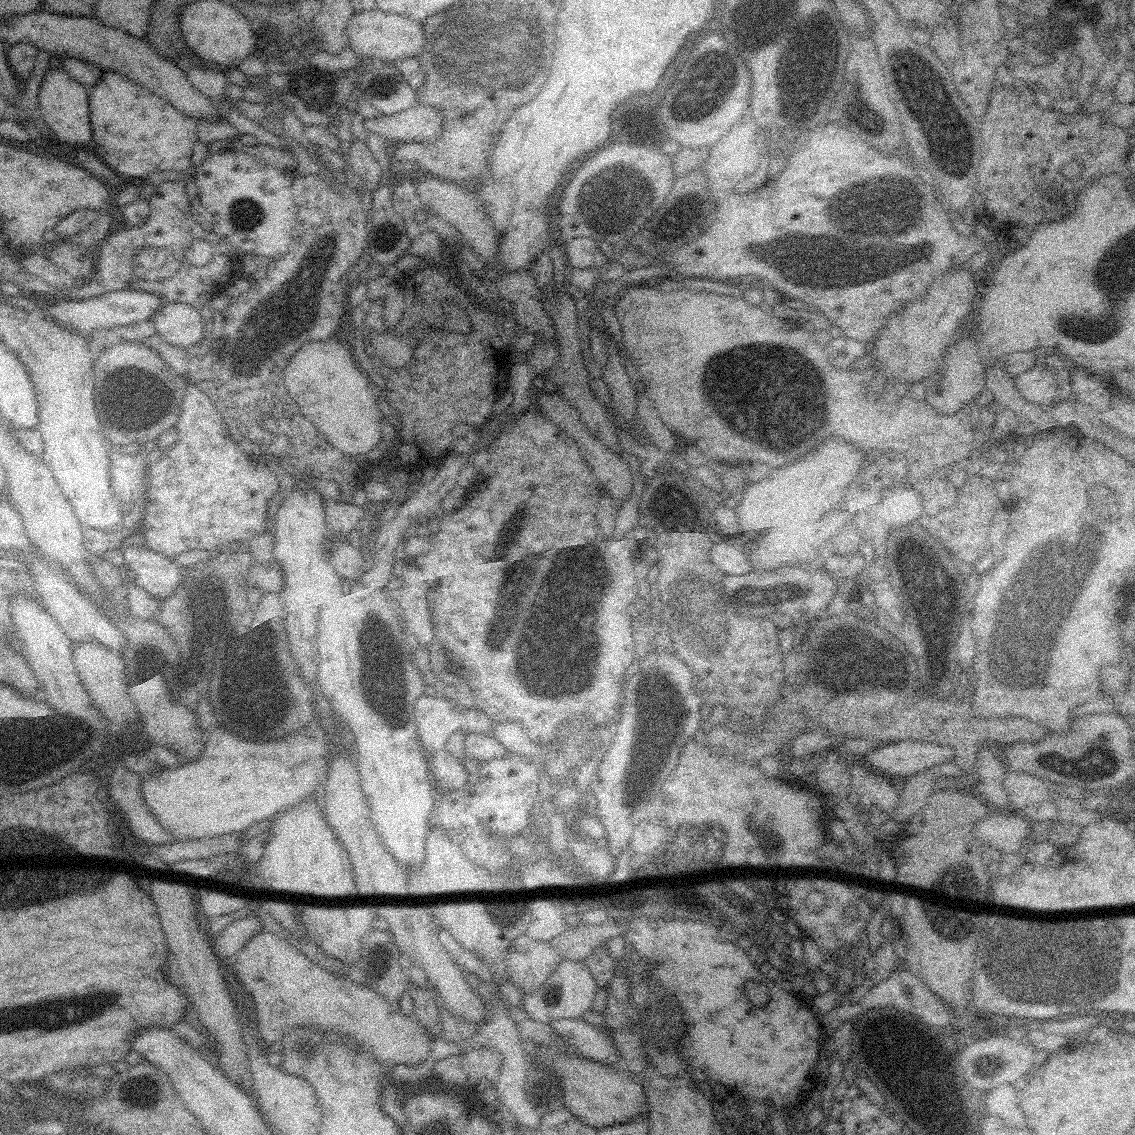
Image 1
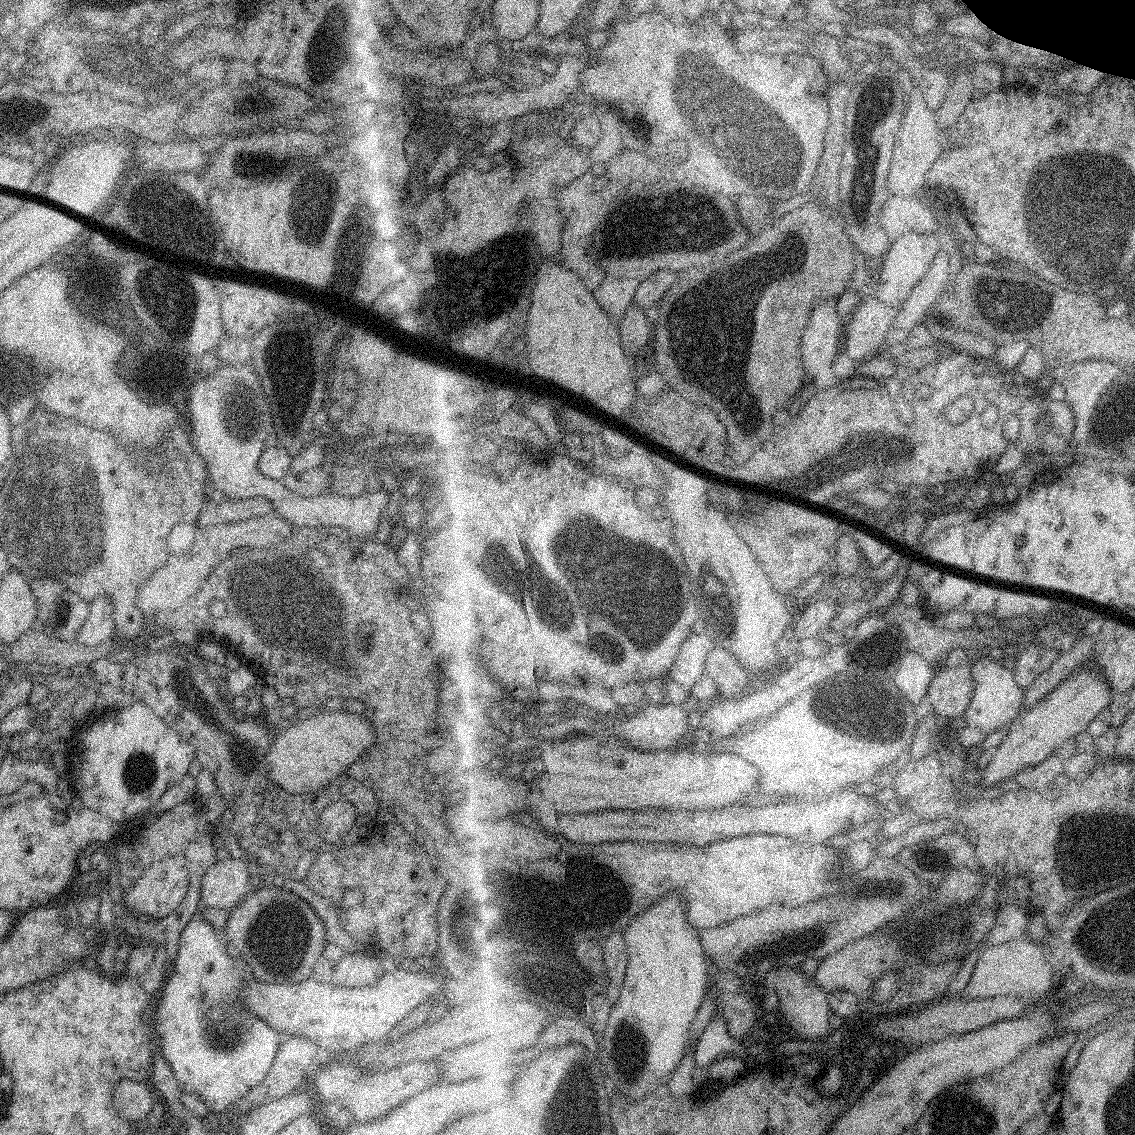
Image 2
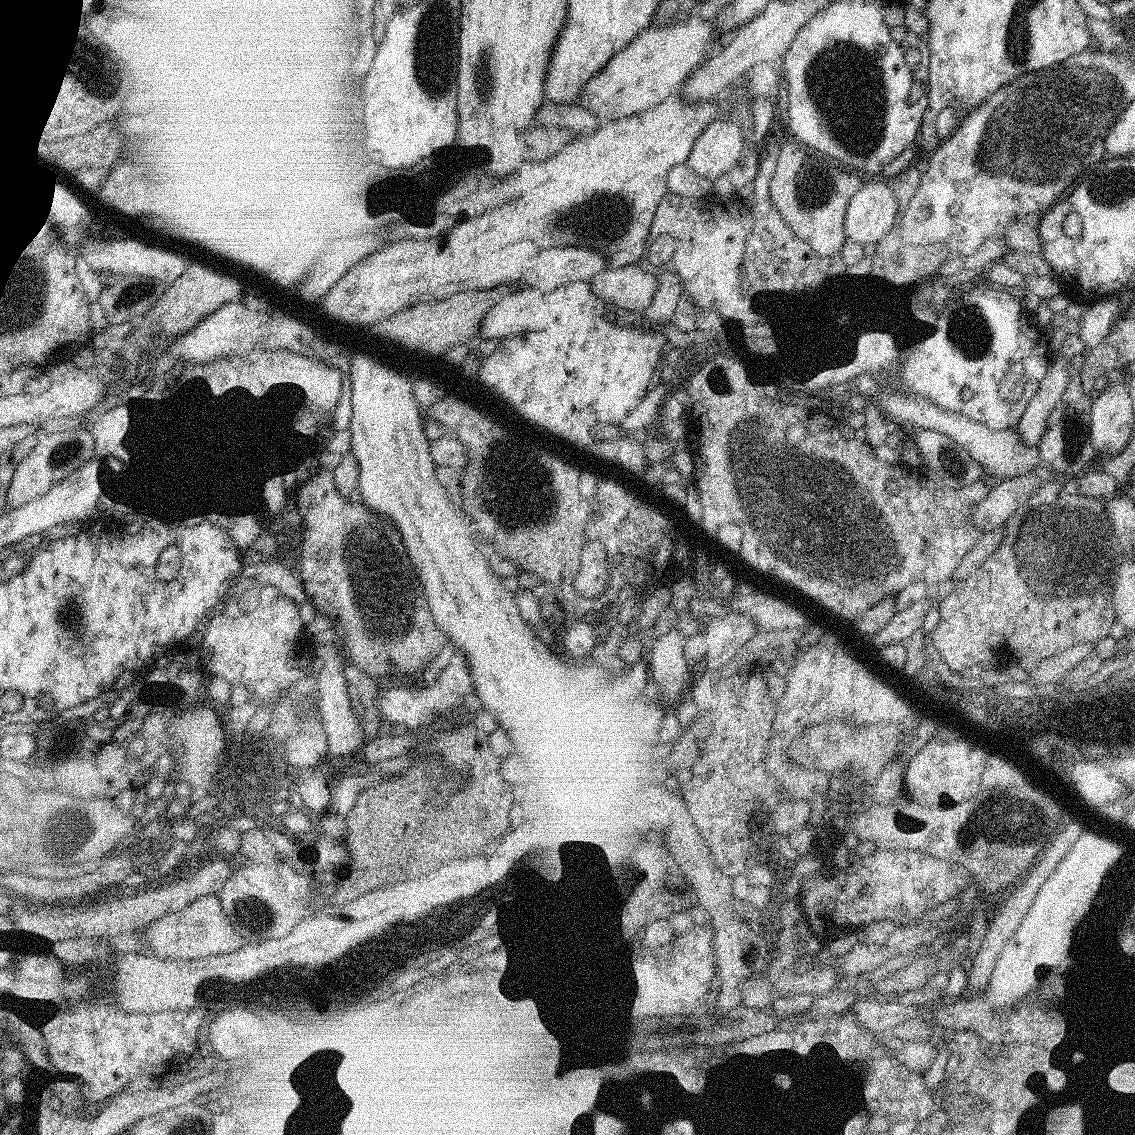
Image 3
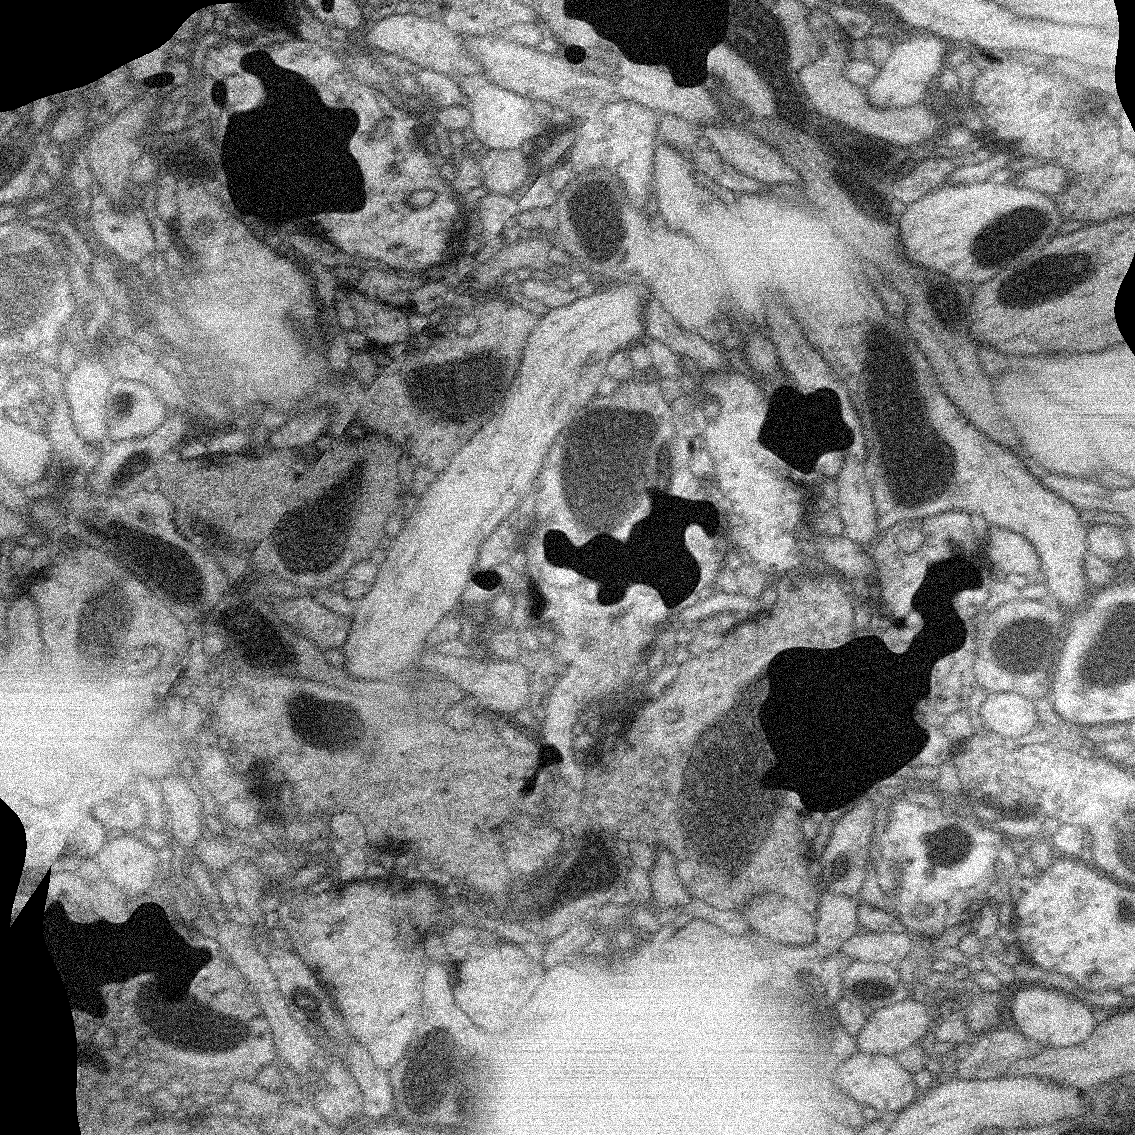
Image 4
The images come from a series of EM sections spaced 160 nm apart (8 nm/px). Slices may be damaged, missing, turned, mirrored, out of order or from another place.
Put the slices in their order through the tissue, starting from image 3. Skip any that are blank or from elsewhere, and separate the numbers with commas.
3, 4, 2, 1

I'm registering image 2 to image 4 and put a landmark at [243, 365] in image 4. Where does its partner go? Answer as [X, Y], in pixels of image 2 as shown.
[899, 384]

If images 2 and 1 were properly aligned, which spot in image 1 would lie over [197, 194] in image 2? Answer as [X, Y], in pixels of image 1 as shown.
[841, 99]

